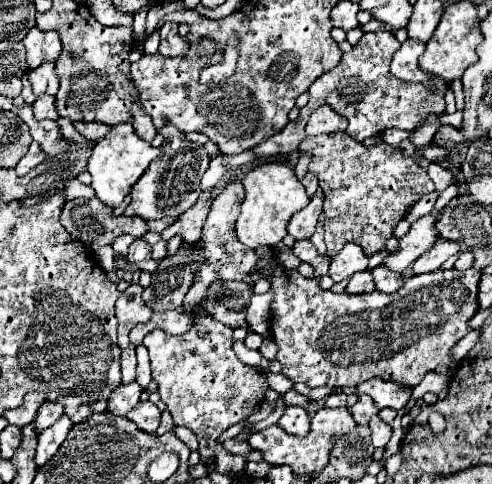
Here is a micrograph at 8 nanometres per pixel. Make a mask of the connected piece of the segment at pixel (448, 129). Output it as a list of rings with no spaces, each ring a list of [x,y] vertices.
[[[446,125],[440,127],[440,129],[434,135],[431,144],[437,147],[443,147],[449,141],[459,144],[464,142],[464,137],[458,129],[454,128],[453,126]]]

